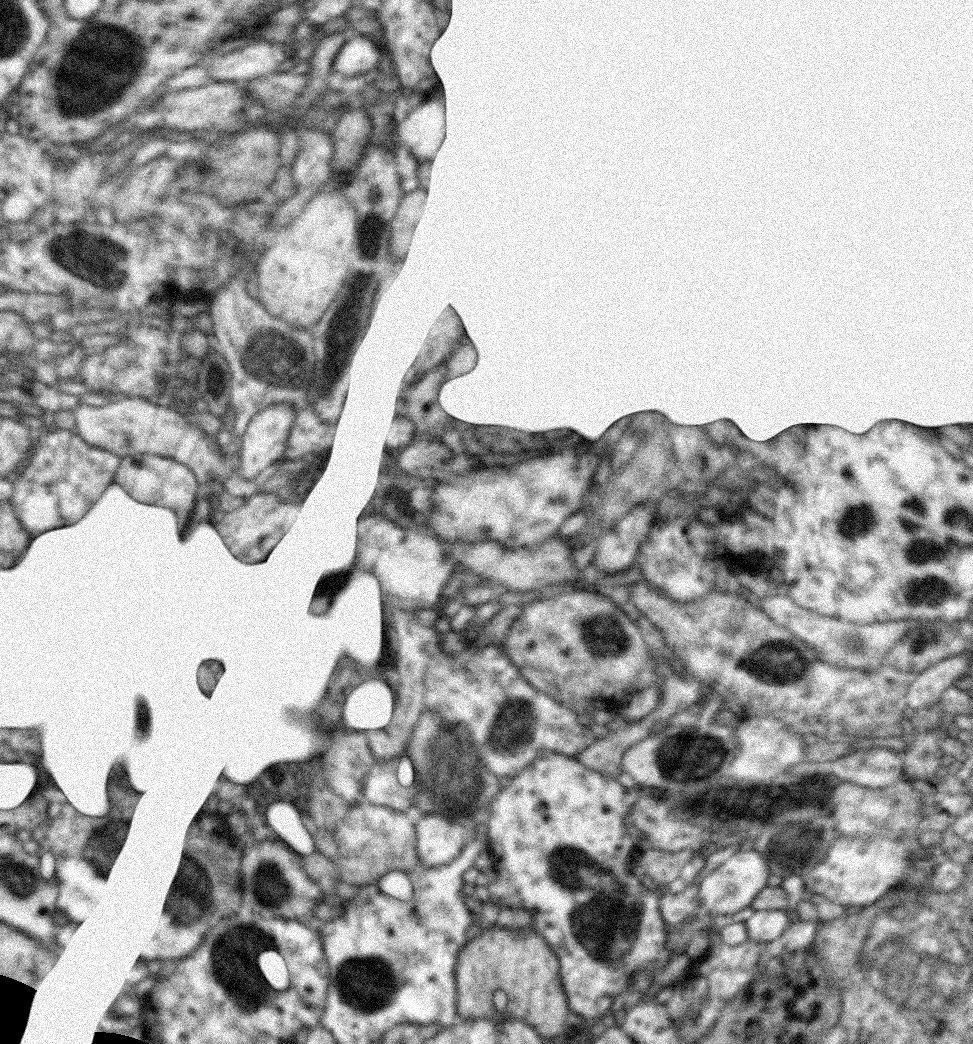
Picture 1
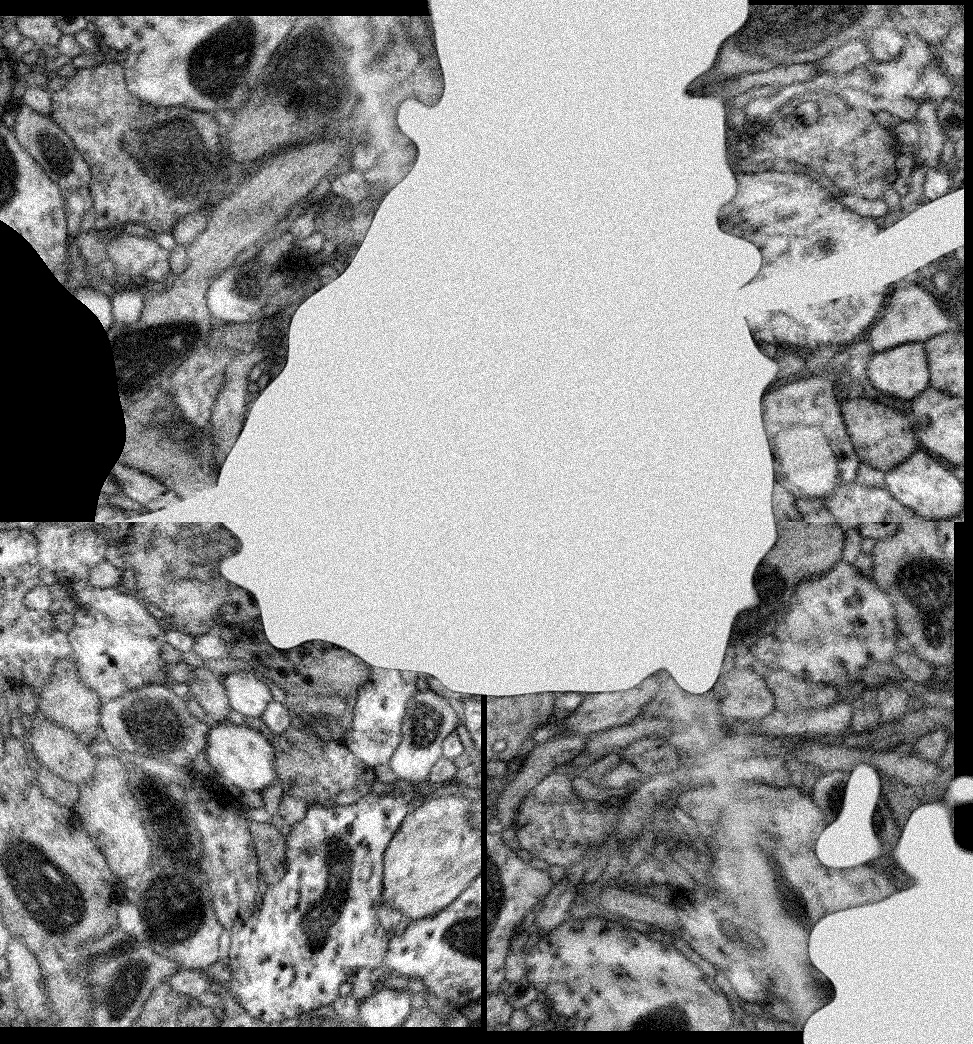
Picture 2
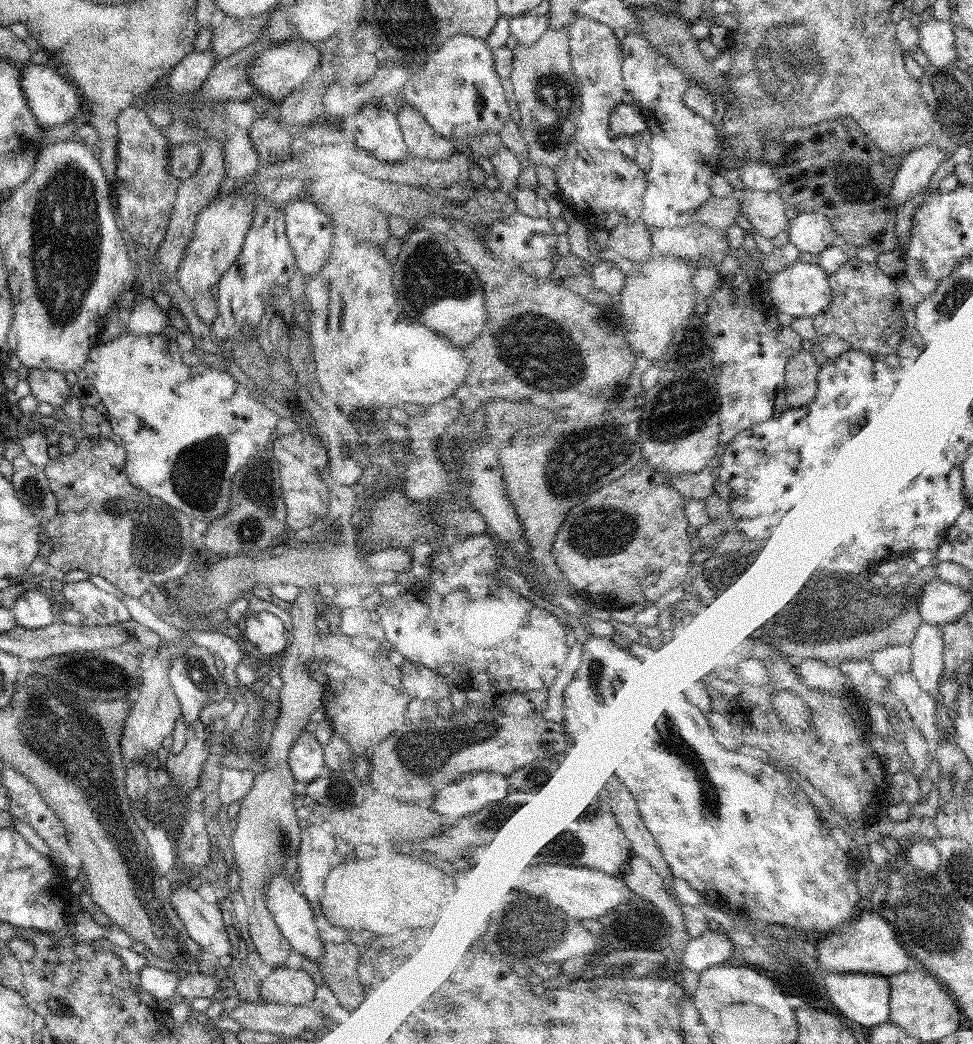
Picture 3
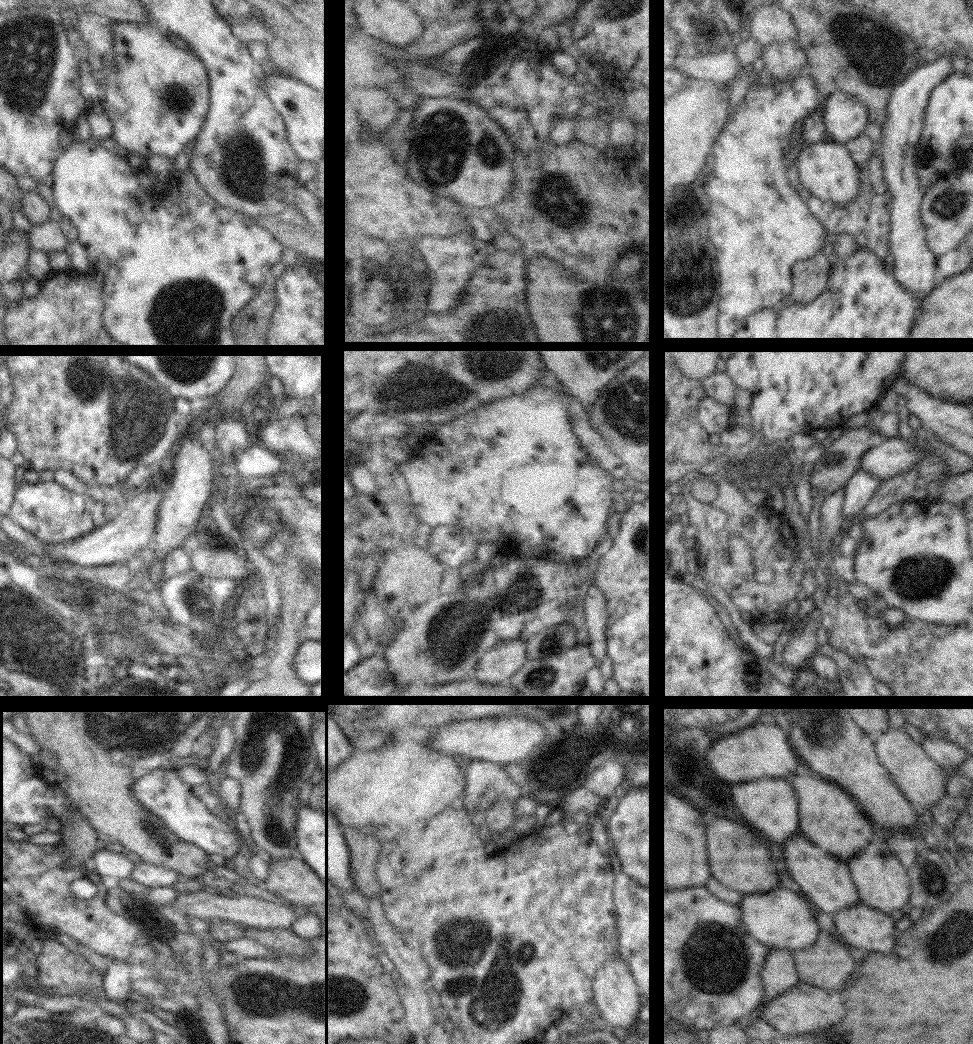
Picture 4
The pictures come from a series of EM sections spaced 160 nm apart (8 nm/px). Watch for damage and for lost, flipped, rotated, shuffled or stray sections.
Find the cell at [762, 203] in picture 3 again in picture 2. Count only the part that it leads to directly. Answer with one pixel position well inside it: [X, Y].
[210, 691]

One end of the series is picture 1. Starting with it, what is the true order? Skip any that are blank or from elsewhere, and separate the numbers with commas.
1, 2, 3, 4

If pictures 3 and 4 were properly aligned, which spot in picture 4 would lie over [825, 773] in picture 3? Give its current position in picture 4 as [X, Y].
[748, 596]

